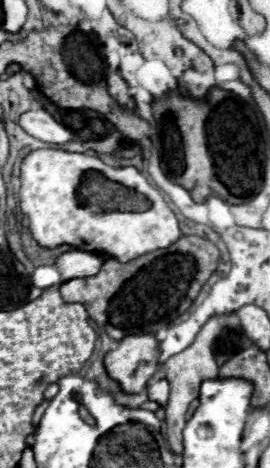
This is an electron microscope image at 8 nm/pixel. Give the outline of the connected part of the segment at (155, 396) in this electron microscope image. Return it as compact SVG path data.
M158 379L158 381L152 381L148 385L148 397L152 401L158 401L162 407L166 405L168 401L168 381L166 379Z

